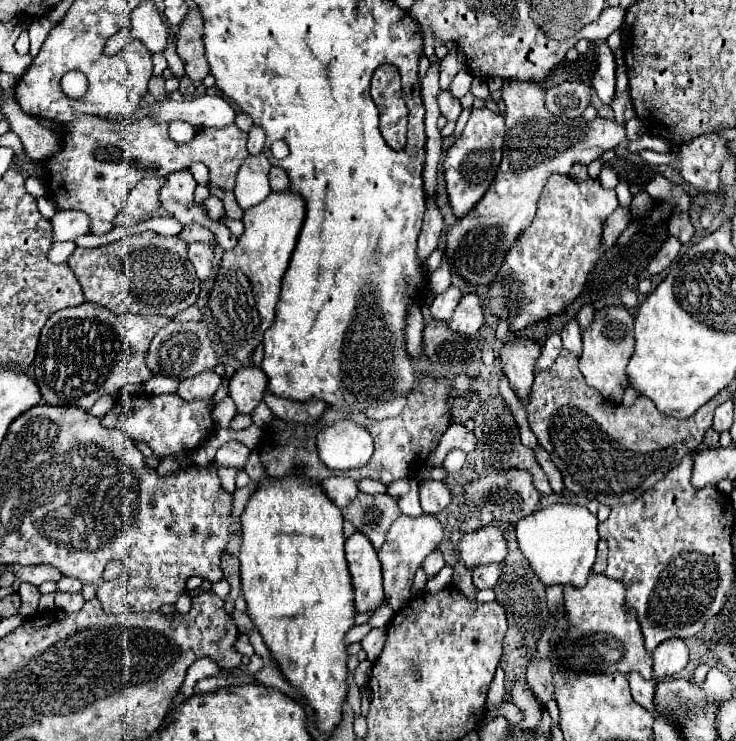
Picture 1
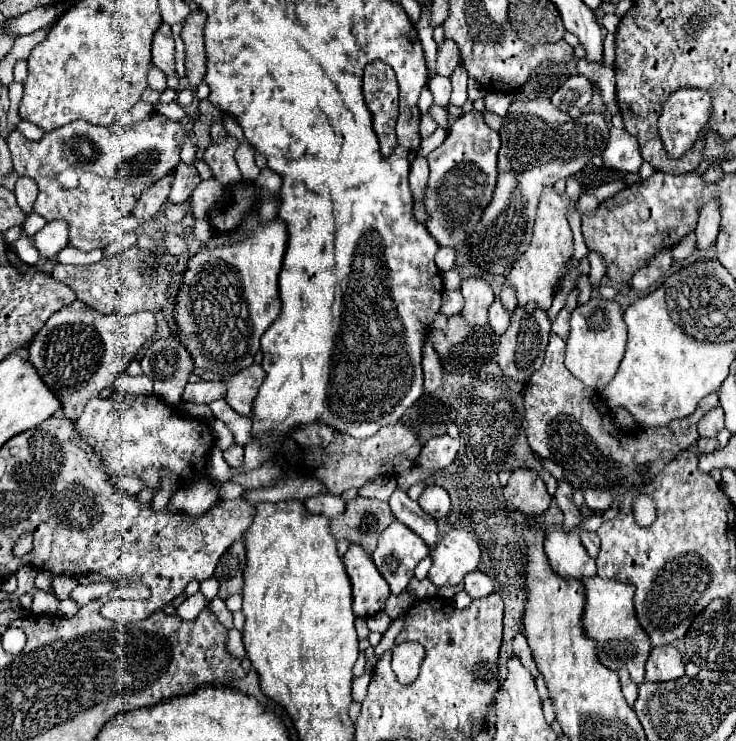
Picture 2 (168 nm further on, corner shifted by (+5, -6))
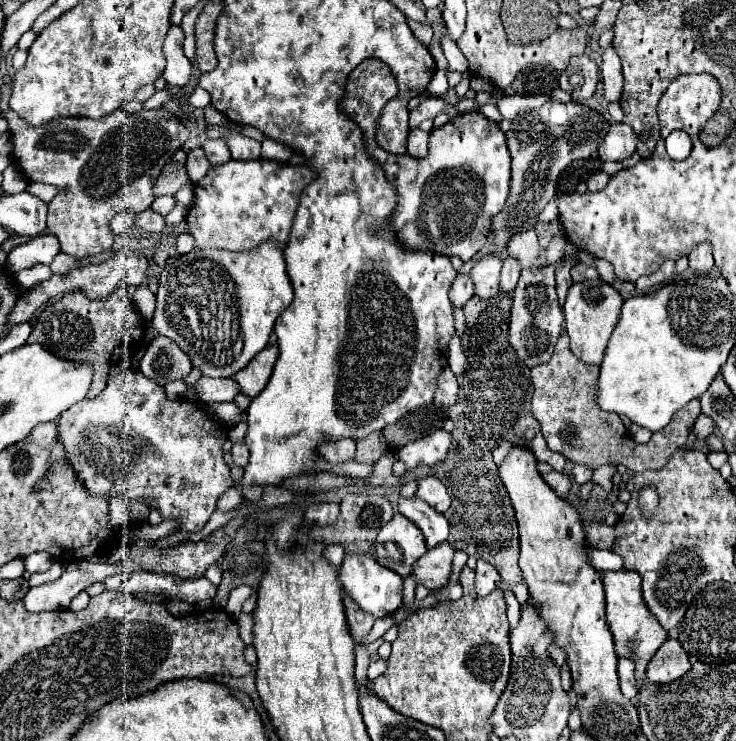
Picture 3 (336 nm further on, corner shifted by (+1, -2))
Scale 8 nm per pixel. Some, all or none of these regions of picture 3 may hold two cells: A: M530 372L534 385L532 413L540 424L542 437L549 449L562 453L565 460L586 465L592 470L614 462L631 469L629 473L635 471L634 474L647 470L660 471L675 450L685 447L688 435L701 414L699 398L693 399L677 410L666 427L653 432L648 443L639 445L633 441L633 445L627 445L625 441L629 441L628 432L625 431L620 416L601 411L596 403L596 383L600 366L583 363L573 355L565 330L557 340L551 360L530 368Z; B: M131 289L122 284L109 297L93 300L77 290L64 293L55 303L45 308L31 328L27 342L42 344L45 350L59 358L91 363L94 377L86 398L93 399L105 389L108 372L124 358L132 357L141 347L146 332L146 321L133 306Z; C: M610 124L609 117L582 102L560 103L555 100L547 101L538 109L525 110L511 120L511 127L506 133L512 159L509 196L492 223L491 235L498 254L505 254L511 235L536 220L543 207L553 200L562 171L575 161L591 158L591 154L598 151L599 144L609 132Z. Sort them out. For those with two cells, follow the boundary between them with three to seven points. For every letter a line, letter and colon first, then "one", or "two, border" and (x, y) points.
A: one
B: one
C: one

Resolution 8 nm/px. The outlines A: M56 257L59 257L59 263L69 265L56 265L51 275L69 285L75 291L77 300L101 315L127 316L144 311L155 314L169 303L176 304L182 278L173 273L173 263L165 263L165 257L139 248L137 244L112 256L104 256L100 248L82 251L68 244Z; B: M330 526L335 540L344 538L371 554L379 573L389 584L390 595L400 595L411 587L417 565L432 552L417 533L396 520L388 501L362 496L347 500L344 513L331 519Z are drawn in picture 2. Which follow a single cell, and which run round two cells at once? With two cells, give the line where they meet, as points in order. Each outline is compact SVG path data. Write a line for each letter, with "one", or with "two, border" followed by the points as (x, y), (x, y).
A: two, border (104, 256), (96, 262), (69, 265)
B: two, border (395, 520), (378, 536), (377, 544), (372, 554)

